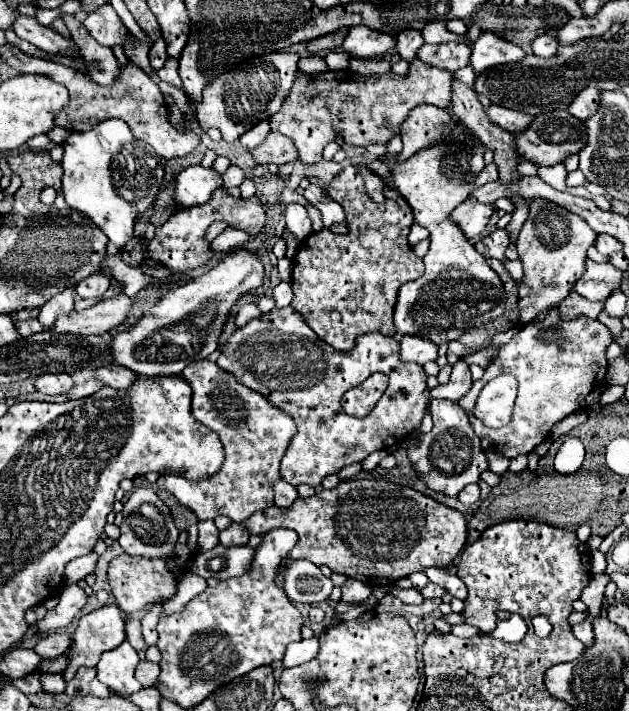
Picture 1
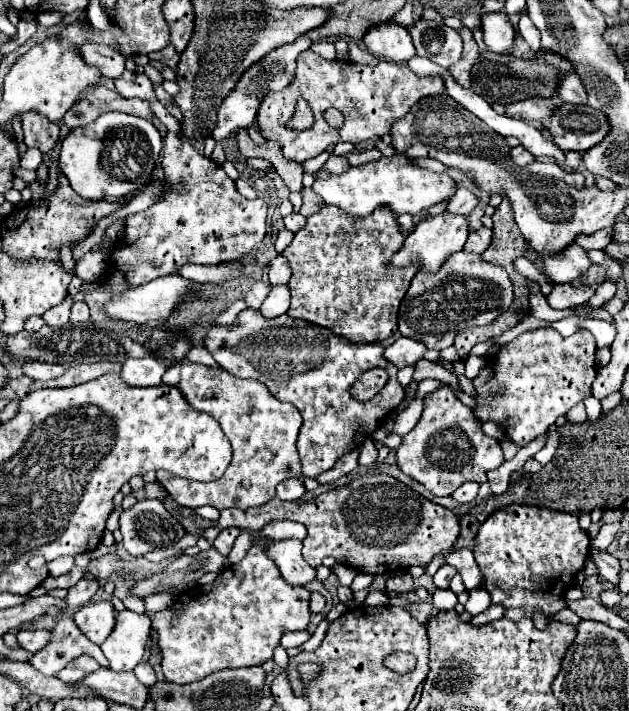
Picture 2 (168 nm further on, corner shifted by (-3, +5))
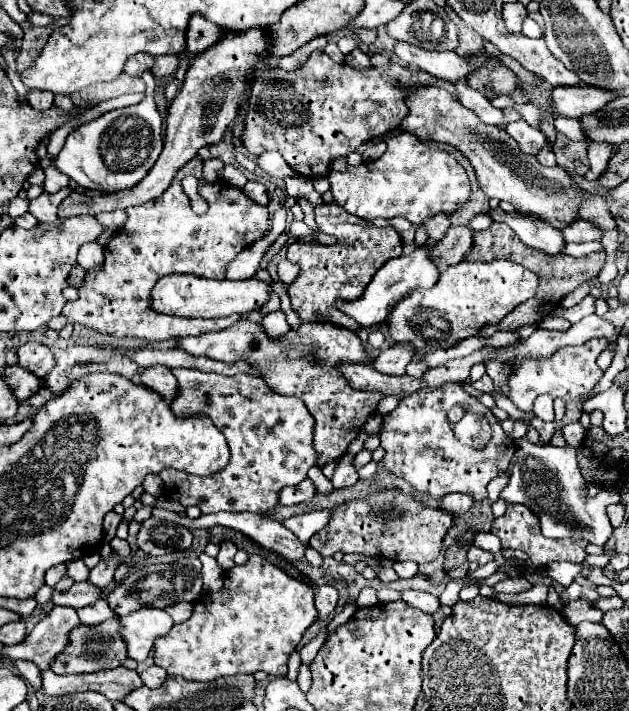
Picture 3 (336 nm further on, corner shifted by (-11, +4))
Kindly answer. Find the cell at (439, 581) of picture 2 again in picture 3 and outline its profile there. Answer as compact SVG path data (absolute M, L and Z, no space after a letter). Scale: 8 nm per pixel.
M472 545L472 547L468 549L468 563L486 565L486 563L490 563L490 561L492 561L492 555L486 553L484 549L480 549L480 547L476 547L476 545Z

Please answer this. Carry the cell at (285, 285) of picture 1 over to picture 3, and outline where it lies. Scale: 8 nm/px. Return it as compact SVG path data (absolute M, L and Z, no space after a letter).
M282 309L266 315L266 317L262 319L262 323L264 323L266 333L268 333L272 339L284 337L284 335L288 333L288 329L290 329L290 327L288 327L288 321L286 321L286 313L284 313Z

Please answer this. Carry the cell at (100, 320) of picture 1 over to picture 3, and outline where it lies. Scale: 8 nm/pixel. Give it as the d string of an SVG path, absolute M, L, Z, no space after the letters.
M174 273L162 277L154 285L150 293L150 309L160 315L176 315L176 317L228 317L234 313L244 317L268 301L268 291L270 287L258 279L216 281L216 279L204 279L196 275Z

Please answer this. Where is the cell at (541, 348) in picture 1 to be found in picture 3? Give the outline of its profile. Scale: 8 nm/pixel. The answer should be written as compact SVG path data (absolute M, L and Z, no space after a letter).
M598 337L598 339L590 339L586 341L584 345L578 345L578 347L564 347L564 349L558 349L552 357L548 359L540 359L540 361L522 361L518 369L512 371L510 379L508 379L508 397L510 401L524 413L532 413L532 407L534 407L534 401L538 395L552 395L554 399L560 397L564 403L566 403L566 413L564 413L564 419L562 421L552 421L552 423L546 423L538 417L532 417L530 419L530 425L538 431L540 435L540 441L542 445L548 445L550 439L552 439L552 433L568 423L576 423L582 415L582 403L592 397L594 393L594 387L600 383L604 371L596 365L596 359L598 355L608 347L608 341Z

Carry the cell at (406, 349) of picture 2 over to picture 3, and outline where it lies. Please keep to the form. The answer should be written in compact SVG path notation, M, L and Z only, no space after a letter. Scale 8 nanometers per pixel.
M396 343L394 347L382 351L376 357L374 369L384 373L384 375L404 375L406 373L406 365L412 361L414 355L416 355L416 347L414 345Z

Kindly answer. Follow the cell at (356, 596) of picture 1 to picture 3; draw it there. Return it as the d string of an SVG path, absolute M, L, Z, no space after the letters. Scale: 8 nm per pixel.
M348 601L346 605L344 605L344 609L328 623L328 631L334 631L336 627L340 627L340 625L344 625L352 615L354 615L354 611L356 611L358 607L356 607L356 601Z

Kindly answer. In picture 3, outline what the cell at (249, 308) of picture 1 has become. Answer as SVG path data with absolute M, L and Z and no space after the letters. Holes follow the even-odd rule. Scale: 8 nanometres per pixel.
M196 155L180 173L176 173L172 185L154 201L128 209L126 225L116 231L110 245L104 249L104 269L88 273L84 285L78 289L80 297L64 305L62 315L104 335L114 337L140 337L148 341L162 341L170 337L202 335L220 331L234 325L238 314L222 319L186 319L158 315L148 307L150 291L158 277L168 273L192 273L198 277L225 279L228 263L248 245L262 239L270 227L270 213L266 207L248 199L242 189L232 187L224 179L204 179L204 159ZM194 175L198 183L204 183L198 193L208 201L206 215L196 215L190 207L190 199L182 189L182 179Z

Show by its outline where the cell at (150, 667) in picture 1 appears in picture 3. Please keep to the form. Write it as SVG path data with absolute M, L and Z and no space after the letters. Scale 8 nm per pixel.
M152 665L152 667L148 667L148 669L144 669L142 673L140 673L140 677L142 677L142 681L144 681L144 685L146 687L158 687L158 685L162 685L164 683L164 679L168 677L168 673L164 671L164 669L160 669L160 667L156 667L156 665Z

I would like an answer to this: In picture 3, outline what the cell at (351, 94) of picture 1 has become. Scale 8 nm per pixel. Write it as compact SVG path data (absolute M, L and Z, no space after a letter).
M312 51L308 61L292 73L276 71L274 75L274 69L270 69L258 71L254 75L242 143L256 157L264 149L274 149L296 173L308 179L320 177L328 173L330 161L334 161L336 157L346 157L350 151L356 151L364 141L394 131L408 115L408 105L404 105L404 97L408 95L408 89L416 89L416 85L438 85L438 79L430 73L402 69L398 65L390 65L390 69L386 71L376 67L352 69L350 65L334 63L324 51Z

